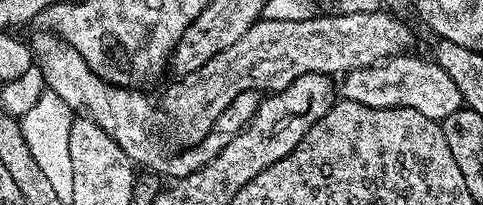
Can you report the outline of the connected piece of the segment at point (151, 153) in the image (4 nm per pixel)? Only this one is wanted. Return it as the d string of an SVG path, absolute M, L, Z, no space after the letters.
M36 31L32 37L31 60L35 68L39 69L44 77L47 92L57 102L68 105L72 111L79 111L83 116L90 118L137 166L145 165L148 169L157 169L160 173L172 177L168 179L179 179L186 175L194 175L210 159L214 159L240 133L244 126L250 123L250 119L258 111L262 100L261 94L255 89L242 94L239 101L235 101L228 110L210 127L205 137L195 143L189 144L189 149L181 153L163 153L156 137L152 134L152 105L146 98L132 87L117 87L109 85L101 79L94 70L66 43L59 35L53 35L47 31Z

